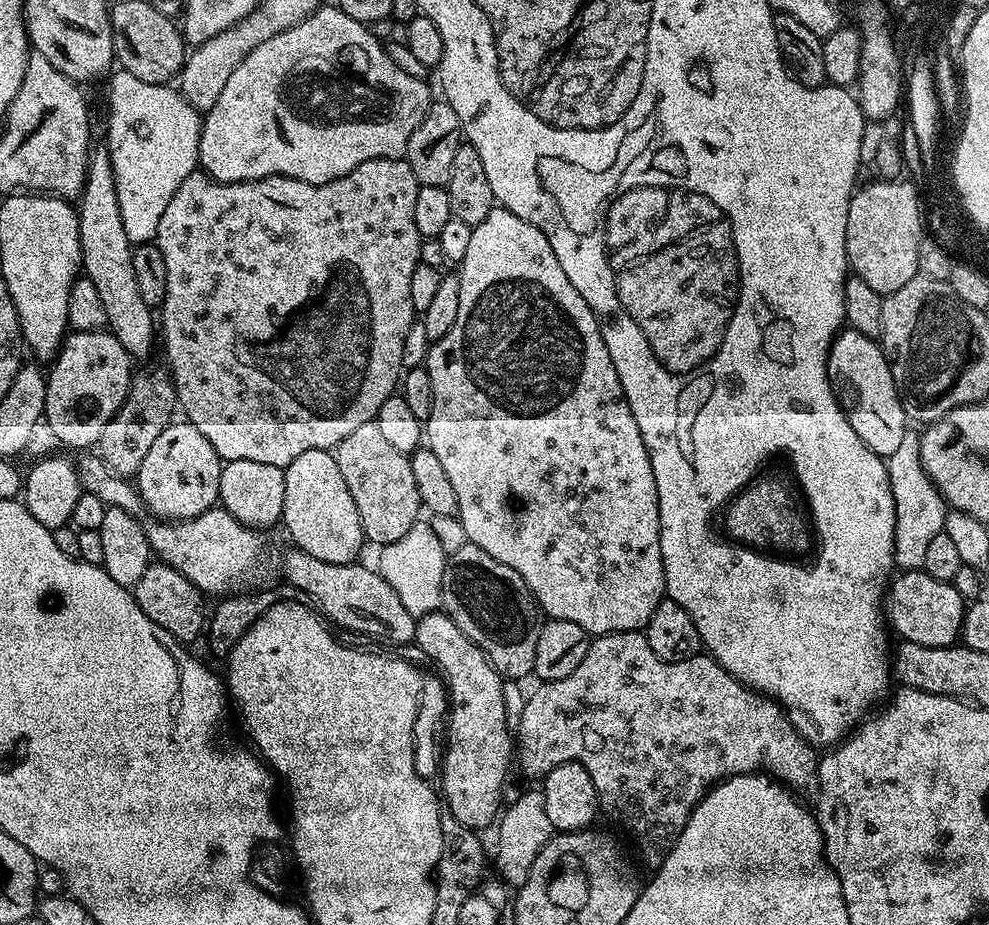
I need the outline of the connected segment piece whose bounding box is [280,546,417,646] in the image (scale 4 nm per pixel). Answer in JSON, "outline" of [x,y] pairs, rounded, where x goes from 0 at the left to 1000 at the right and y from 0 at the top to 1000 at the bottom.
{"outline":[[[291,590],[283,605],[283,618],[300,641],[308,640],[312,644],[310,648],[341,680],[353,679],[364,688],[377,688],[378,691],[389,692],[392,696],[413,698],[420,693],[422,667],[417,666],[411,655],[406,655],[402,642],[394,638],[394,634],[384,624],[379,613],[367,614],[364,608],[326,608],[326,603],[317,603],[303,592]]]}

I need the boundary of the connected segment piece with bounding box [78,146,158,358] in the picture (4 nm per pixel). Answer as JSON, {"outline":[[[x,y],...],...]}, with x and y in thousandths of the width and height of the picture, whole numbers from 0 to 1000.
{"outline":[[[101,158],[89,170],[89,187],[79,213],[79,232],[83,294],[88,303],[95,305],[99,319],[103,321],[108,358],[123,370],[130,385],[152,384],[154,371],[160,368],[160,350],[155,334],[144,326],[144,317],[140,315],[140,301],[133,282],[135,266],[127,257],[127,244],[123,244],[123,227],[119,227],[119,208],[115,205],[115,188],[108,159]]]}

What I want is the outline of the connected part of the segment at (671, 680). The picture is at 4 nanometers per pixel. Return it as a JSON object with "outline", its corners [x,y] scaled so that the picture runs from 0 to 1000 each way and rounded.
{"outline":[[[650,682],[641,683],[615,683],[611,688],[604,688],[596,695],[593,703],[593,711],[584,716],[584,720],[572,733],[563,735],[552,735],[541,741],[543,744],[539,748],[533,749],[530,766],[524,779],[526,796],[524,791],[524,830],[534,839],[549,841],[554,838],[560,828],[571,826],[572,824],[583,824],[595,834],[597,841],[601,845],[608,879],[611,878],[619,886],[624,886],[633,898],[639,903],[639,908],[643,911],[643,917],[647,920],[647,925],[656,934],[659,941],[666,938],[667,933],[677,923],[677,919],[684,912],[684,908],[690,902],[690,897],[696,891],[696,885],[700,883],[700,878],[716,853],[727,848],[729,843],[736,842],[737,839],[753,839],[759,835],[771,832],[776,838],[786,842],[794,852],[800,854],[806,862],[824,862],[829,854],[829,822],[825,817],[826,810],[817,801],[813,800],[807,789],[799,779],[792,765],[784,757],[759,745],[755,739],[749,739],[743,731],[738,730],[724,714],[715,707],[709,707],[702,711],[694,711],[685,718],[673,716],[657,703],[657,694]]]}

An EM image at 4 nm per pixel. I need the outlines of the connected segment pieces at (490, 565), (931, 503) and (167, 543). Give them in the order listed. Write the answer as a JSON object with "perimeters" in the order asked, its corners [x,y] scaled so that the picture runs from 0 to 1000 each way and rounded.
{"perimeters":[[[[473,587],[467,595],[453,601],[453,610],[447,621],[447,646],[445,648],[448,661],[454,668],[487,702],[490,711],[499,720],[506,732],[514,737],[530,737],[533,731],[540,728],[540,703],[544,698],[544,685],[548,674],[548,663],[538,640],[528,629],[524,616],[516,616],[516,612],[508,612],[504,603],[495,603],[491,595]]],[[[915,466],[912,482],[896,494],[898,520],[906,544],[906,614],[930,616],[936,608],[936,594],[947,577],[954,574],[957,546],[953,536],[936,512],[930,498],[930,471]]],[[[221,547],[191,562],[154,565],[158,566],[150,566],[148,571],[150,588],[161,609],[180,616],[180,621],[196,629],[198,637],[210,646],[242,641],[267,597],[267,584],[263,581],[266,578],[260,572],[250,571]]]]}

